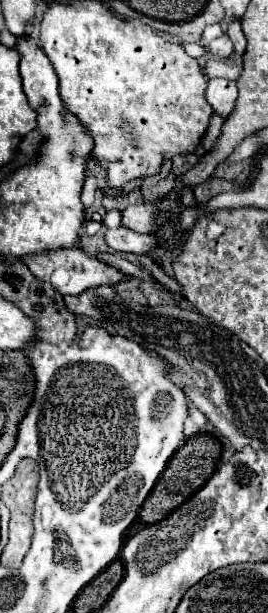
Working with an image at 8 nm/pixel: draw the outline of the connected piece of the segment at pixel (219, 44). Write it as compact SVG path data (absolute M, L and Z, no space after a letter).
M221 35L221 37L217 37L217 39L211 41L209 51L211 51L215 57L225 59L225 57L229 57L229 55L233 53L233 43L231 43L231 39L229 39L227 35Z

